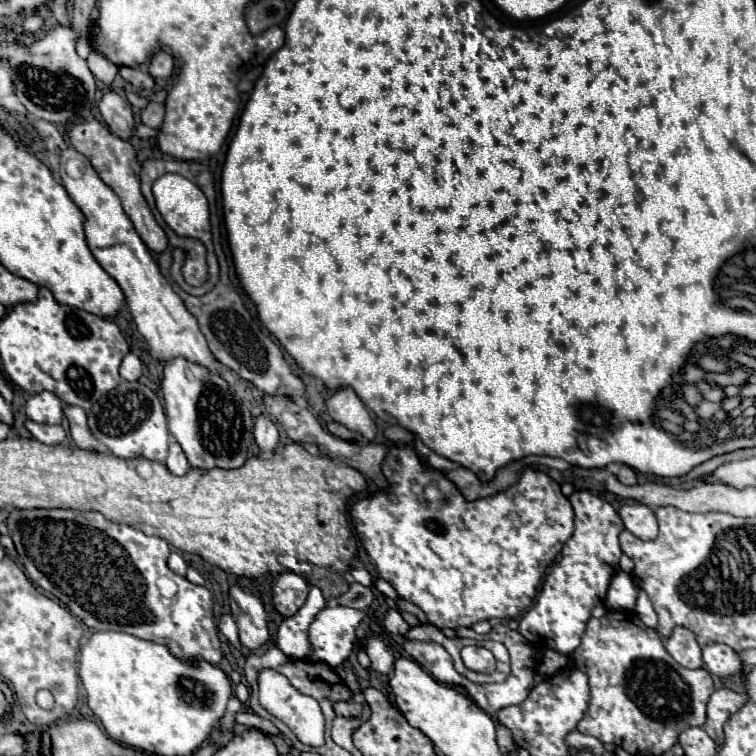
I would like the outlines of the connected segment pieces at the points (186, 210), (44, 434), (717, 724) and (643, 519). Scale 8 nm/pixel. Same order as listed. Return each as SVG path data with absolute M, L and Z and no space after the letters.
M166 174L158 178L154 185L152 185L152 193L154 193L155 205L162 219L166 221L166 225L178 235L178 237L192 237L192 239L198 239L206 245L206 261L208 261L208 281L200 287L192 287L188 283L184 283L184 277L178 269L178 265L174 269L170 269L174 281L182 287L182 291L188 291L190 295L204 295L208 293L216 283L218 283L218 261L216 261L216 255L214 255L214 249L212 249L212 237L210 237L210 221L208 221L208 203L206 203L206 197L204 193L199 189L197 185L194 185L186 178L178 174Z
M26 421L26 429L46 445L64 445L68 441L68 435L60 425L38 425L34 421Z
M716 689L708 699L708 719L704 731L716 741L718 747L724 743L724 723L748 701L746 693L734 693L730 689Z
M642 503L624 505L620 509L620 517L624 521L624 527L638 539L644 539L644 541L656 539L658 523L656 523L654 511L648 505L642 505Z

